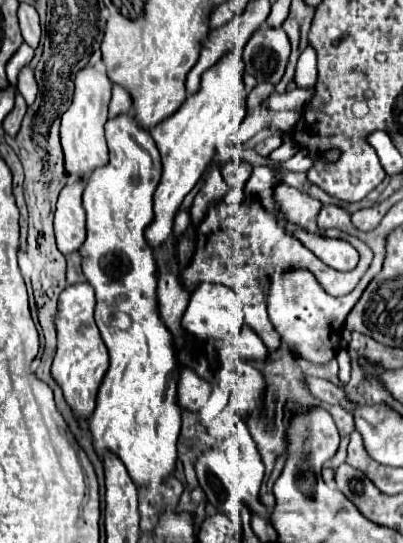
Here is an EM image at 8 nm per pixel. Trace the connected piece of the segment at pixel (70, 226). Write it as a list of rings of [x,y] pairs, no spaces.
[[[82,180],[68,182],[60,192],[54,216],[56,246],[62,254],[76,252],[86,240],[86,214],[82,210]]]

